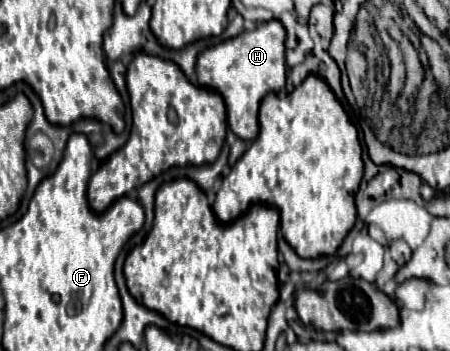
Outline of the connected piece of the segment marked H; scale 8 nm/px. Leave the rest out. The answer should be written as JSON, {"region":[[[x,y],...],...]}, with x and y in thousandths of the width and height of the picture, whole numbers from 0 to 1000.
{"region":[[[620,60],[576,66],[562,88],[504,111],[438,162],[438,236],[500,282],[509,368],[544,407],[576,379],[571,316],[593,265],[620,265],[633,248],[633,83]]]}

